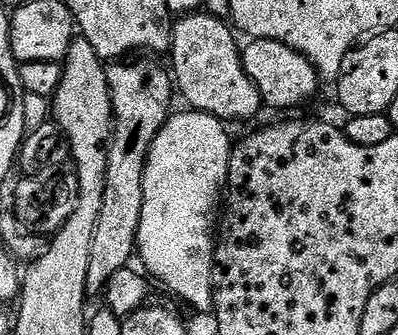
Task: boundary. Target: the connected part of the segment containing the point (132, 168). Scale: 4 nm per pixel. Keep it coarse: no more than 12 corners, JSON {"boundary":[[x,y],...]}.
{"boundary":[[153,61],[107,70],[115,118],[86,274],[91,297],[136,254],[148,151],[173,109]]}

